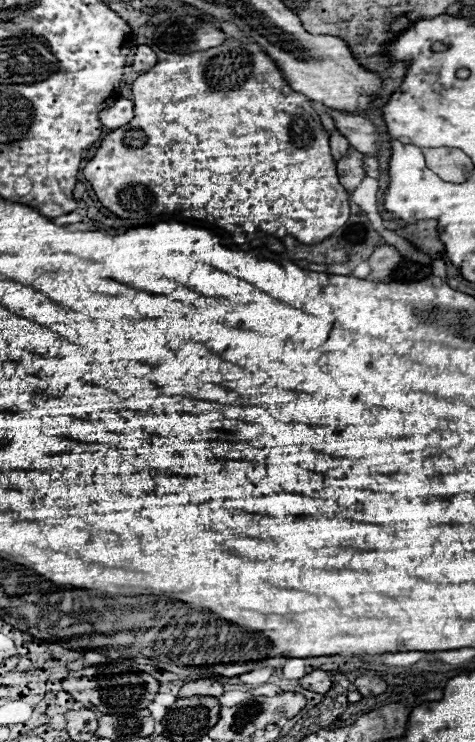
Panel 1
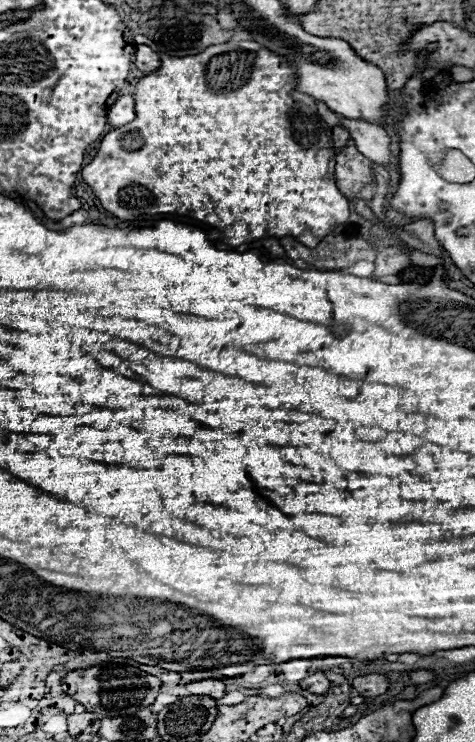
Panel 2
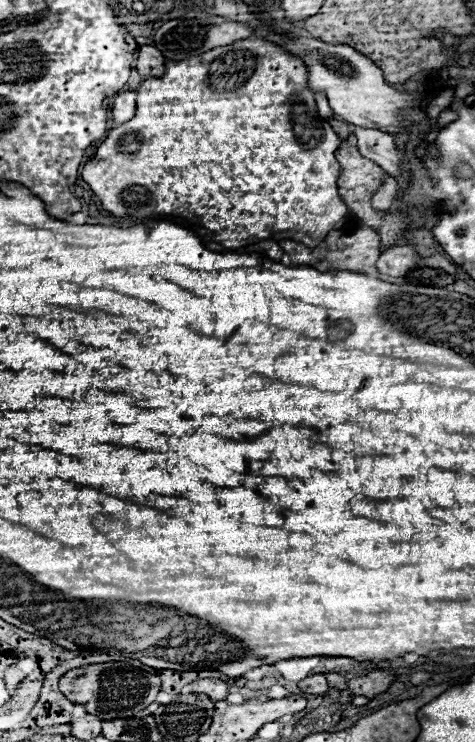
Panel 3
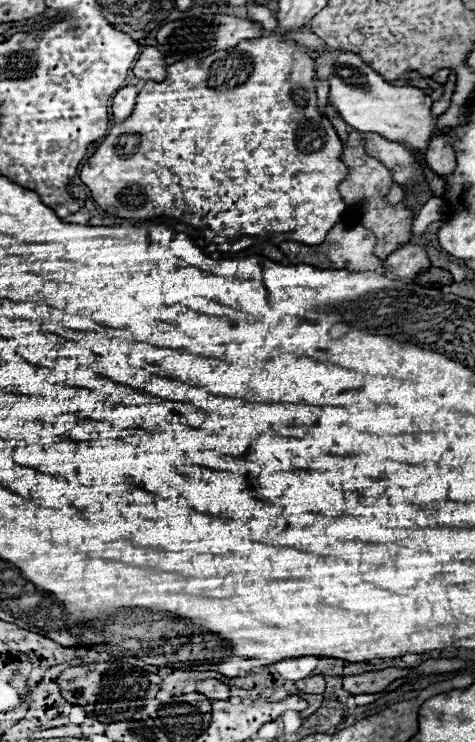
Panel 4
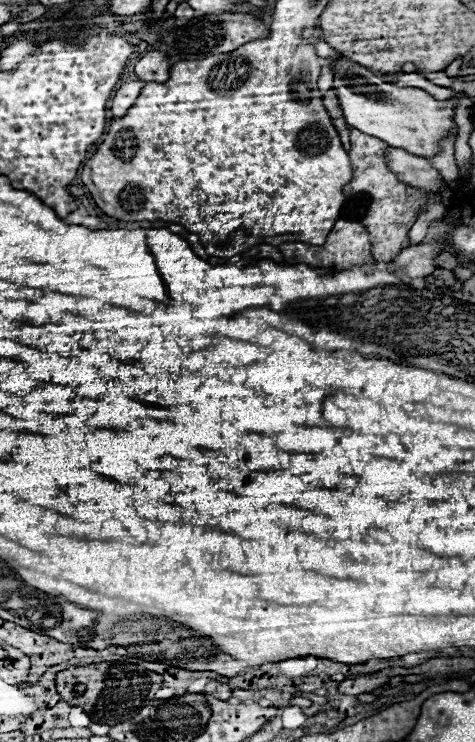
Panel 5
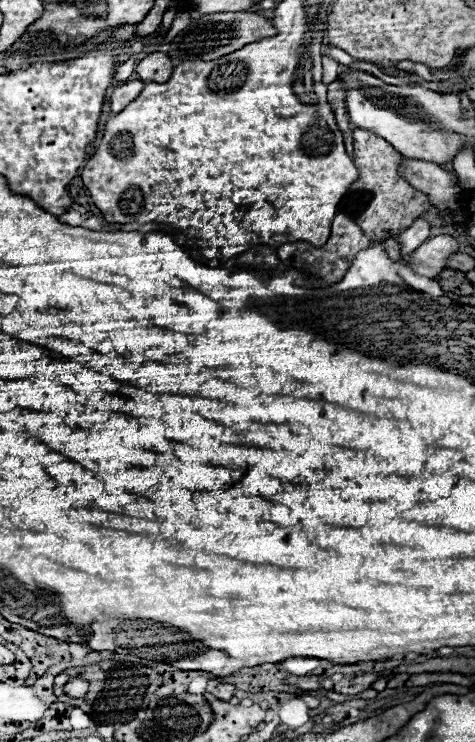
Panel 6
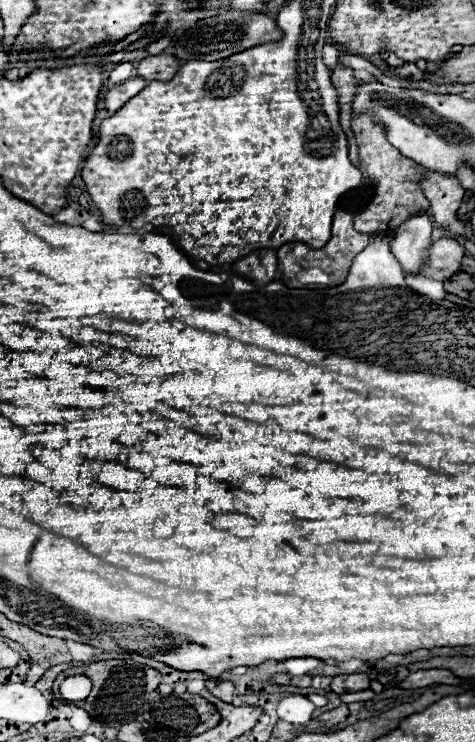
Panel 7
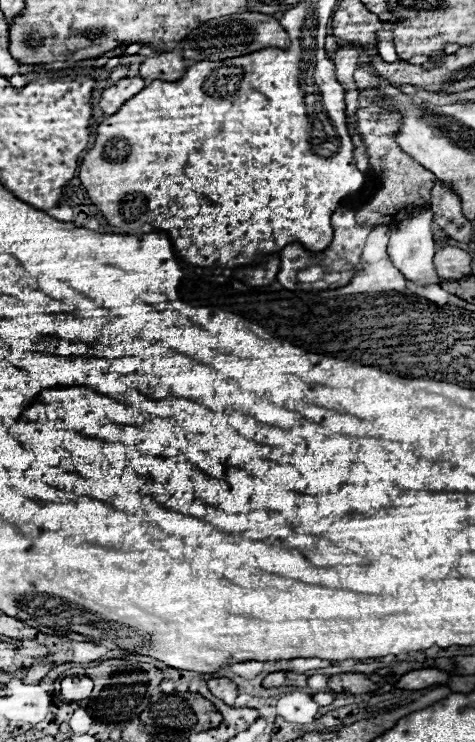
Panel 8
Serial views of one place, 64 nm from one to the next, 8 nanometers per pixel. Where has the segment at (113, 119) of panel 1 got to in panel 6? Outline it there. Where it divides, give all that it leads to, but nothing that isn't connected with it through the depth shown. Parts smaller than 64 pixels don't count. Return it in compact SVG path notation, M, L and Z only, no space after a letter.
M130 80L130 82L124 82L120 84L112 96L110 96L110 110L114 114L118 114L120 110L124 110L144 88L144 82L142 80Z

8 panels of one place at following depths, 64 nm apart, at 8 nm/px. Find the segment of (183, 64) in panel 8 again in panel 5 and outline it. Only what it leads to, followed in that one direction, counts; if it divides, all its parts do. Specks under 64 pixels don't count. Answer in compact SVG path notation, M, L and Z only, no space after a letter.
M152 50L136 62L134 72L144 82L166 82L170 74L170 62L162 52Z

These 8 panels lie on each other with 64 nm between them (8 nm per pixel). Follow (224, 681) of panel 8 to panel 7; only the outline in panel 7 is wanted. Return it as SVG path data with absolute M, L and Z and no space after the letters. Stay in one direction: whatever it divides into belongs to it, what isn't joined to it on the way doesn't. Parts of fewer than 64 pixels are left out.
M208 680L206 682L206 688L220 700L224 702L232 702L234 698L234 684L232 682L226 682L226 680Z

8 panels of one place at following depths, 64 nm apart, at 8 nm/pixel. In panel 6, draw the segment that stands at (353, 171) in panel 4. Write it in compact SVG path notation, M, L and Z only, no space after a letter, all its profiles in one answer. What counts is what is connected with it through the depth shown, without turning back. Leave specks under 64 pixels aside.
M354 128L354 164L360 170L360 178L354 182L350 190L370 190L372 200L368 208L356 218L358 228L372 240L380 240L388 246L388 256L392 260L400 260L400 250L396 240L400 234L386 234L386 232L402 232L406 230L416 218L420 218L432 204L428 202L428 196L420 190L412 188L406 178L400 176L398 166L404 158L388 144L384 138L376 134L368 134L368 130Z

